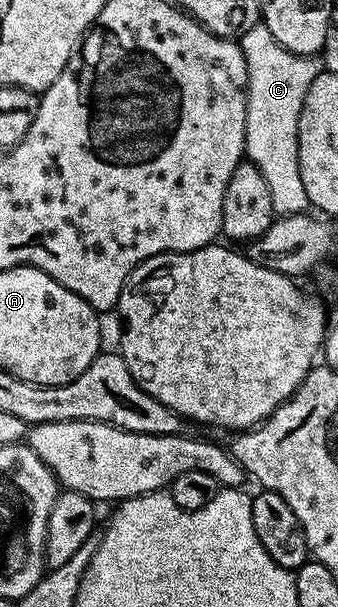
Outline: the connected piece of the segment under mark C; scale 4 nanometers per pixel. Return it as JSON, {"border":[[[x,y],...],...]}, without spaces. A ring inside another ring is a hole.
{"border":[[[264,24],[248,28],[248,32],[244,32],[241,36],[240,45],[248,68],[245,157],[256,168],[260,168],[260,176],[264,176],[264,181],[268,183],[268,192],[272,192],[272,208],[275,215],[305,214],[310,201],[308,192],[304,192],[304,180],[300,180],[298,121],[300,108],[304,104],[304,96],[308,96],[308,88],[312,88],[312,80],[316,80],[316,76],[320,73],[317,62],[319,59],[314,56],[294,54],[288,48],[284,48]]]}

